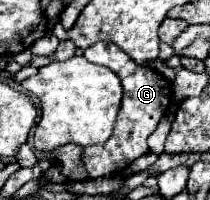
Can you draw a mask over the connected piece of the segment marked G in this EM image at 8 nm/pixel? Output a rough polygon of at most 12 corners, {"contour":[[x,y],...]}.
{"contour":[[98,40],[84,56],[124,86],[114,134],[84,150],[90,178],[148,152],[172,84]]}

